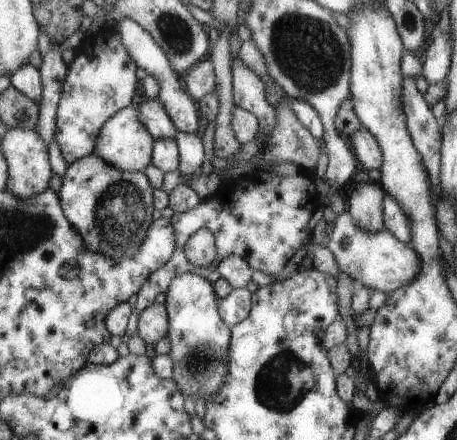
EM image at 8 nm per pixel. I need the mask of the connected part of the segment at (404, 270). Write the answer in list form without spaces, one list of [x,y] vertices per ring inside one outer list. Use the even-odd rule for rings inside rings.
[[[348,211],[336,214],[326,248],[334,255],[336,266],[353,281],[370,290],[390,293],[416,277],[420,270],[420,256],[385,229],[368,232],[360,228]]]

